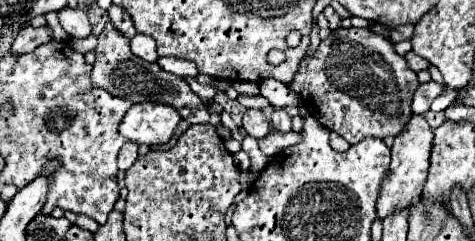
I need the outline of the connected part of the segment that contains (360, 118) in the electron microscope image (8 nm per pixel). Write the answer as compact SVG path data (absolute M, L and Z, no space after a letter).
M354 26L336 28L334 32L330 32L330 36L320 42L314 56L302 60L296 78L290 82L290 88L296 94L300 94L302 104L310 110L310 114L328 130L336 130L350 144L358 144L368 136L384 138L400 134L404 122L408 122L408 118L412 116L410 104L416 86L418 86L416 72L408 68L404 56L398 56L394 52L390 40L366 28L354 28Z

